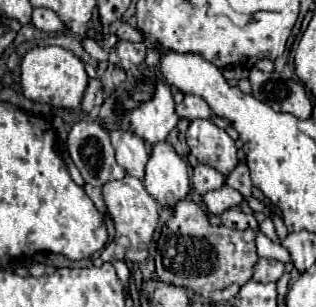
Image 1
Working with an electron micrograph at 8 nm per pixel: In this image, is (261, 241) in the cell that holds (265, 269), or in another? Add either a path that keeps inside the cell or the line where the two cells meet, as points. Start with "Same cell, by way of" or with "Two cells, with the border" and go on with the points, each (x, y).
Two cells, with the border (259, 258), (279, 260), (280, 262), (283, 262), (285, 265)

